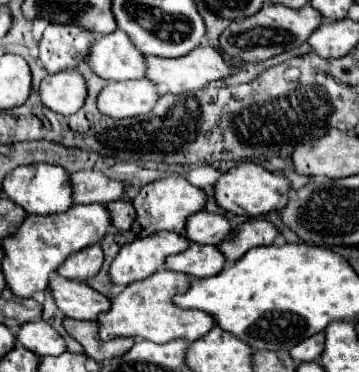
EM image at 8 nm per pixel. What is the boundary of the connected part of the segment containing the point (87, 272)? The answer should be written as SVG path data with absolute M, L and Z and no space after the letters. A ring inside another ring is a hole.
M90 245L88 249L80 251L80 253L72 253L72 257L66 257L66 261L60 265L58 273L66 279L74 279L74 281L84 281L94 277L100 267L102 267L102 247L100 245Z

